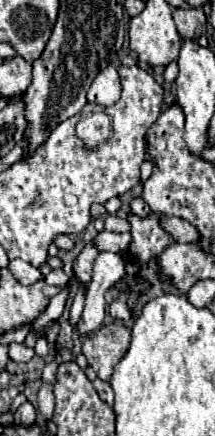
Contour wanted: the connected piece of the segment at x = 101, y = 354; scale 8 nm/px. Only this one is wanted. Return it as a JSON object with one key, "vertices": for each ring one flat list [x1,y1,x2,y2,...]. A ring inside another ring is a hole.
{"vertices":[[113,322,93,330,83,340,83,354,89,366,95,368,101,380,109,380,115,364,125,356,129,348,129,328,121,322]]}

